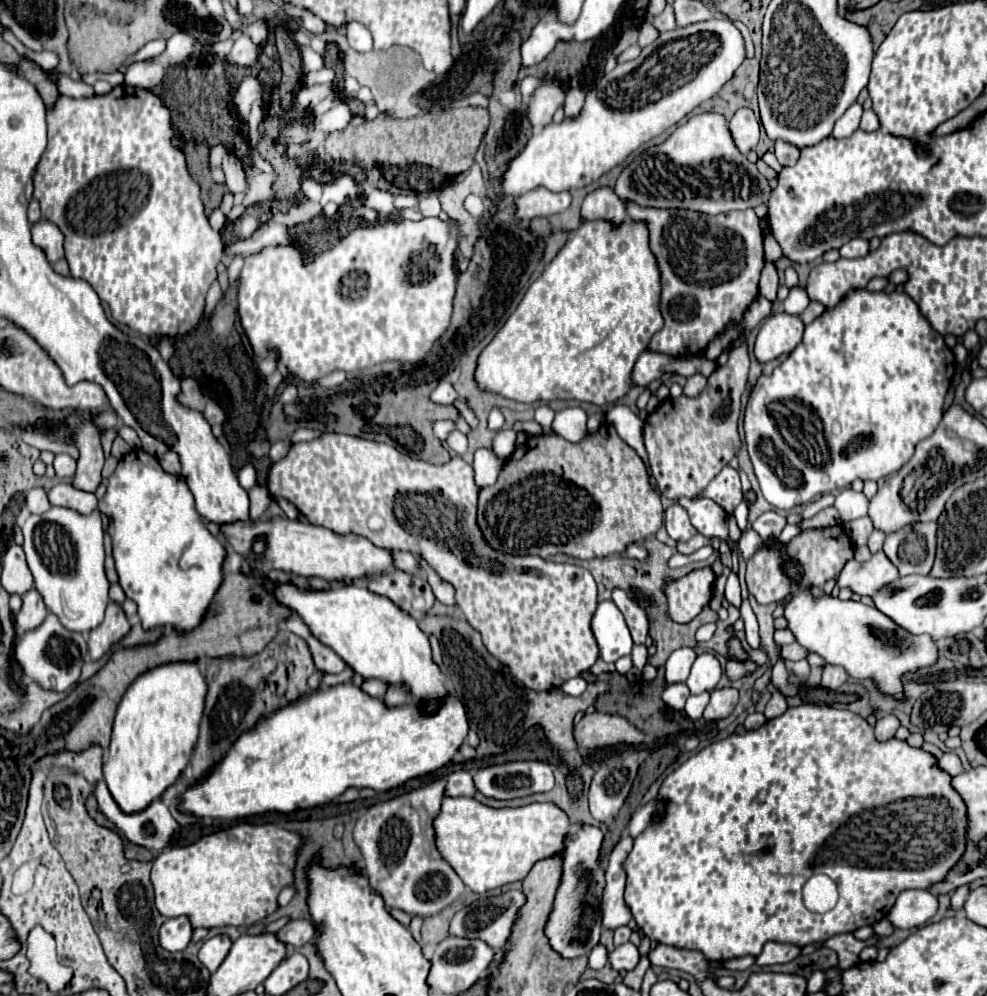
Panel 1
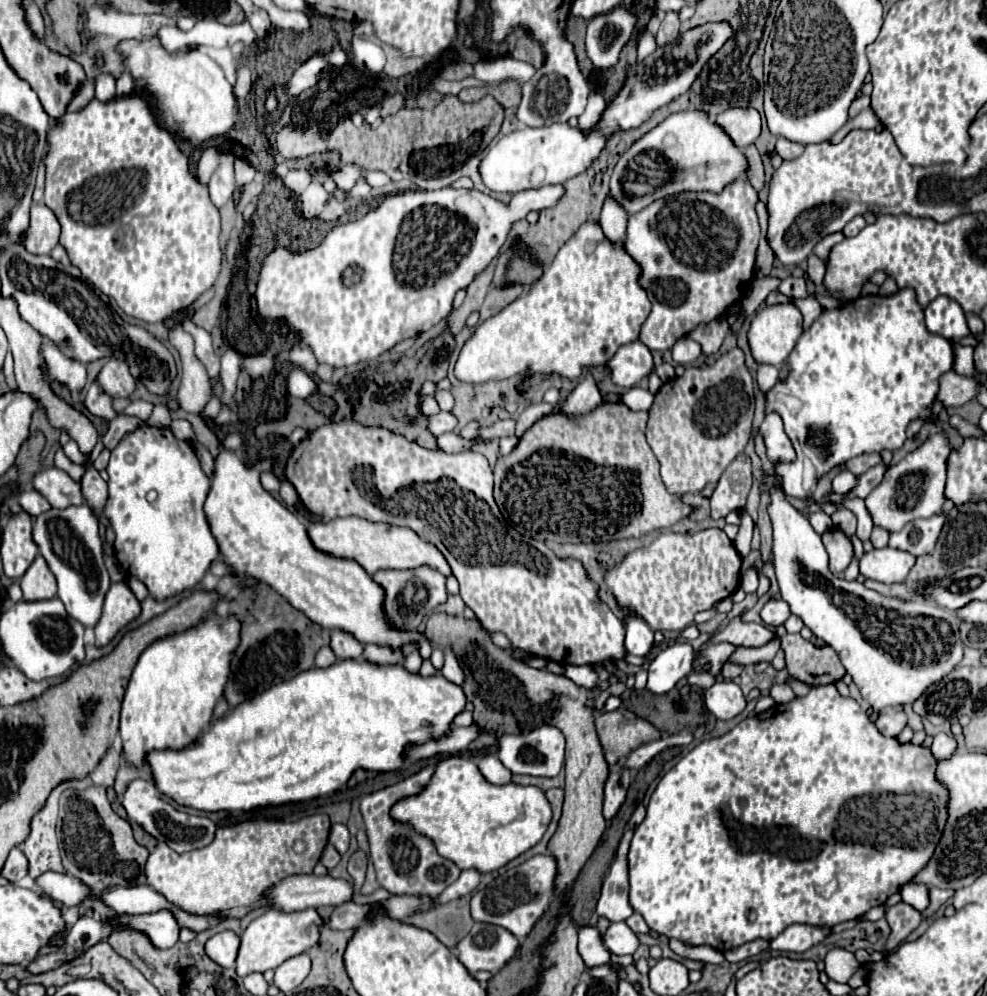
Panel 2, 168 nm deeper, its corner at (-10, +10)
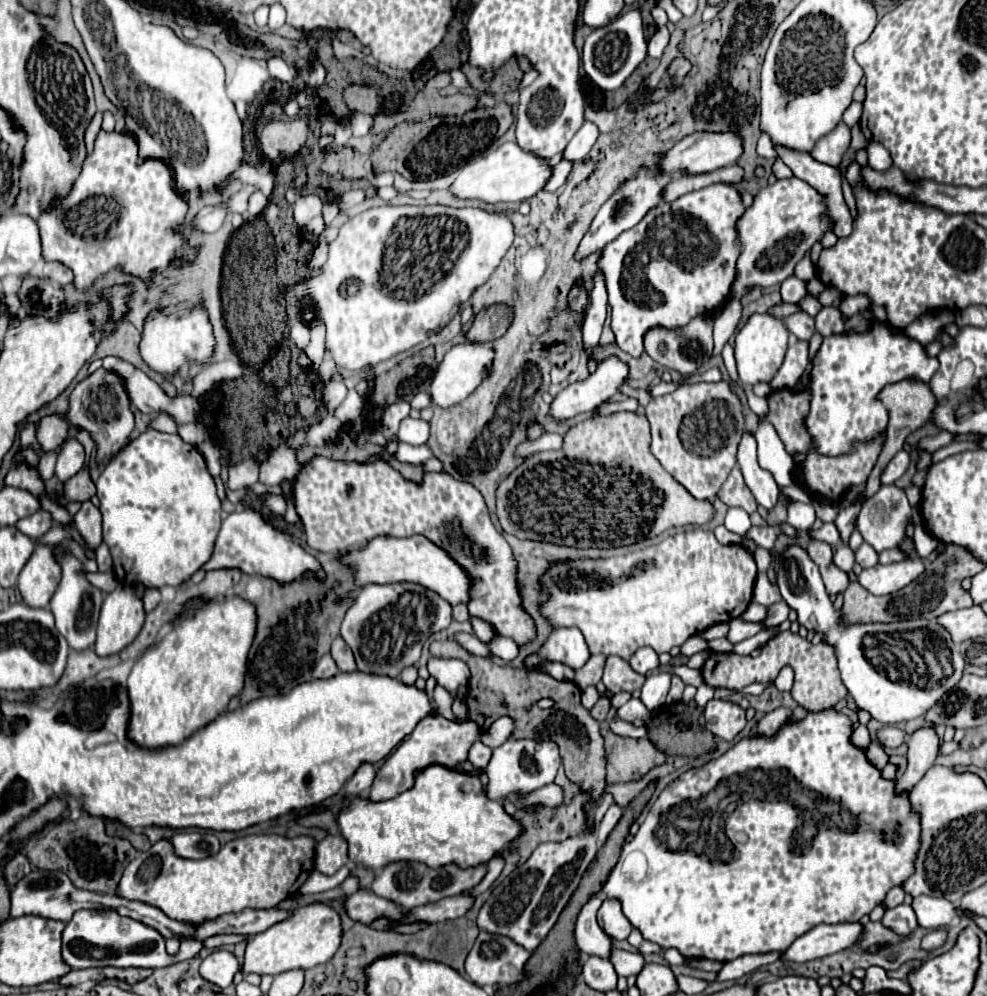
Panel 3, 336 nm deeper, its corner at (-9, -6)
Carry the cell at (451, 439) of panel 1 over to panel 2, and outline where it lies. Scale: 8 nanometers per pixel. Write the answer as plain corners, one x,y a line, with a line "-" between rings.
439,412
429,418
429,430
435,436
441,436
445,432
455,432
457,428
457,418
451,412

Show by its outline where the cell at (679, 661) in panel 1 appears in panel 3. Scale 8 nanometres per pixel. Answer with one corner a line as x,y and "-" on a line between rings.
660,672
660,674
652,674
646,678
644,686
642,686
642,696
640,700
644,702
644,706
654,712
658,708
664,706
666,702
666,694
670,690
670,674
668,672

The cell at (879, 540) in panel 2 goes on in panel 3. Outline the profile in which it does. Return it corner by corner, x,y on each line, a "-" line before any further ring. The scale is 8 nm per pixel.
862,544
858,550
856,550
856,564
860,564
862,568
870,568
870,566
876,566
878,564
878,554
874,548
870,548
870,544

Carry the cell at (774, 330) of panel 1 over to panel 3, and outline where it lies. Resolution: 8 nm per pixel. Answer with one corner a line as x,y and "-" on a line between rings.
752,314
748,322
736,332
734,338
734,358
740,382
752,386
758,382
770,382
778,372
778,368
782,366
786,344
788,344
788,330
778,318
774,318
772,314

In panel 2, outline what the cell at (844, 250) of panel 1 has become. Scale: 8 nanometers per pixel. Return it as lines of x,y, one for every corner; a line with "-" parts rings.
857,216
857,218
853,218
847,226
845,226
845,230
843,230
843,234
847,236
847,238
851,238
851,236
857,236
863,228
867,226
867,222
863,220
863,216

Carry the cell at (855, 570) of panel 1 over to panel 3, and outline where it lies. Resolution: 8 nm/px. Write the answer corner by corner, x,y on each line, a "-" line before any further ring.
920,558
916,560
902,560
898,564
876,564
874,568
862,570
858,576
858,582
872,594
884,596
898,592
900,588
914,582
924,572
924,562

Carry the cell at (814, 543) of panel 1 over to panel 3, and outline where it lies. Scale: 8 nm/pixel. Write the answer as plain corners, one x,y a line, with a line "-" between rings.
830,564
822,572
822,580
824,580
826,592
830,596
836,596
836,594
840,594
840,592
844,592
848,588
848,576
846,576
846,572
842,572
840,568
836,568
834,564

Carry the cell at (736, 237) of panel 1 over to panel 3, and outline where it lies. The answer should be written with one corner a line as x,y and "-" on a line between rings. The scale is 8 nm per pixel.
712,184
688,192
670,204
658,204
658,208
652,208
634,228
622,232
616,240
604,246
596,264
604,274
608,300
614,312
612,330
616,334
616,344
624,352
638,358
644,352
642,336
648,328
684,326
696,316
712,314
728,300
730,286
734,282
736,258
740,254
740,242
734,226
742,212
744,204
736,188
728,184

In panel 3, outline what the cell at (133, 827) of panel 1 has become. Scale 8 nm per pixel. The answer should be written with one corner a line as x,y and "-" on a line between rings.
210,832
174,834
172,844
174,844
174,850
176,850
178,856
192,858
192,860
208,858
208,856
212,856
212,854
216,854
220,850
218,838
214,834
210,834

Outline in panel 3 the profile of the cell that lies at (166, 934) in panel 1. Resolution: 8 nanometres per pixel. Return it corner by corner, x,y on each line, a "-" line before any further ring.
78,910
66,922
62,932
62,958
74,970
92,968
92,966
116,966
116,968
164,968
172,962
191,959
203,947
197,940
182,941
178,954
170,956
164,948
164,938
158,930
132,920
128,916
120,916
114,910

